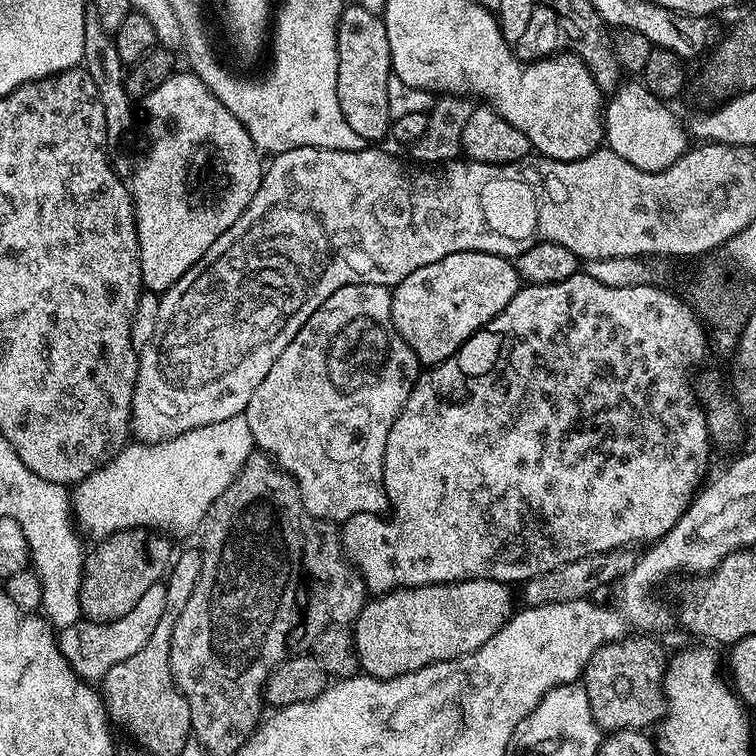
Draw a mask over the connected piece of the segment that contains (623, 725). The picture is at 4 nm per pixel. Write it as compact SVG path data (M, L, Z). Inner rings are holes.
M629 634L622 640L613 640L604 644L590 658L584 668L582 683L590 698L590 710L594 714L594 722L605 733L611 734L618 730L651 729L657 722L664 719L666 701L664 699L664 671L668 668L669 653L664 653L662 645L648 634Z

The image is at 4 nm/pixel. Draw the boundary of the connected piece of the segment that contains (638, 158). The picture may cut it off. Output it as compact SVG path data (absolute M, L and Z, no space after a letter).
M621 83L602 108L607 151L626 158L630 166L638 166L643 172L661 172L674 166L690 147L690 132L668 108L671 107L665 101L650 94L644 83Z

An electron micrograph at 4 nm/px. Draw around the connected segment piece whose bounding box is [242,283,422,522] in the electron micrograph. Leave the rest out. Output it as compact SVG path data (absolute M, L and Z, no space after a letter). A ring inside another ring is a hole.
M347 284L342 286L342 290L330 294L330 298L326 298L326 302L318 306L314 314L310 314L302 330L294 334L290 346L286 346L286 350L278 354L278 362L270 366L270 374L262 378L258 390L254 390L242 415L247 418L250 428L254 428L252 436L258 436L258 442L262 442L262 450L267 444L270 444L270 449L278 448L278 458L282 458L280 467L284 469L290 464L290 470L298 474L297 480L302 480L300 492L306 492L304 505L310 506L315 516L320 516L318 464L332 464L326 466L332 468L332 480L326 480L328 490L324 496L328 498L326 502L332 502L332 506L322 508L322 514L330 514L333 522L349 520L354 514L374 513L380 516L389 509L384 486L386 438L389 437L390 427L401 413L421 370L422 365L417 356L394 326L391 289L382 284ZM350 426L358 426L358 430L344 430ZM344 432L356 432L360 436L360 446L352 444L354 438L332 438L332 434L344 436ZM322 448L336 448L336 454ZM358 454L360 472L352 466Z

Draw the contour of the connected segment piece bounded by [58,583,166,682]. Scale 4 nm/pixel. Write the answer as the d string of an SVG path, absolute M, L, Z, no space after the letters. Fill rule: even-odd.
M158 583L150 586L150 590L146 590L146 594L142 594L142 598L138 598L138 603L130 609L130 614L122 614L122 618L101 624L81 619L79 623L63 629L58 636L60 652L81 680L103 681L110 666L118 666L118 662L126 662L126 658L130 658L130 654L138 654L138 650L142 650L142 646L146 646L146 642L150 642L150 634L154 634L158 622L162 622L162 614L166 614L166 587L163 583Z

